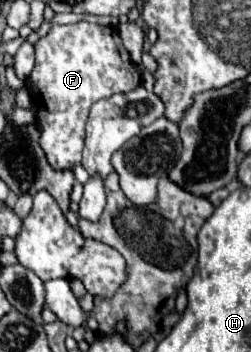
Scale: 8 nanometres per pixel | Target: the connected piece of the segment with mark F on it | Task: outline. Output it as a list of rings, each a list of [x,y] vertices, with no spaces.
[[[78,21],[74,25],[54,25],[48,35],[34,43],[36,63],[28,77],[28,87],[36,93],[36,121],[40,125],[40,145],[50,161],[52,169],[64,171],[82,161],[84,147],[84,125],[88,109],[94,101],[112,97],[114,93],[128,93],[140,85],[140,75],[130,61],[130,53],[122,45],[122,39],[114,27],[104,27],[88,21]]]

